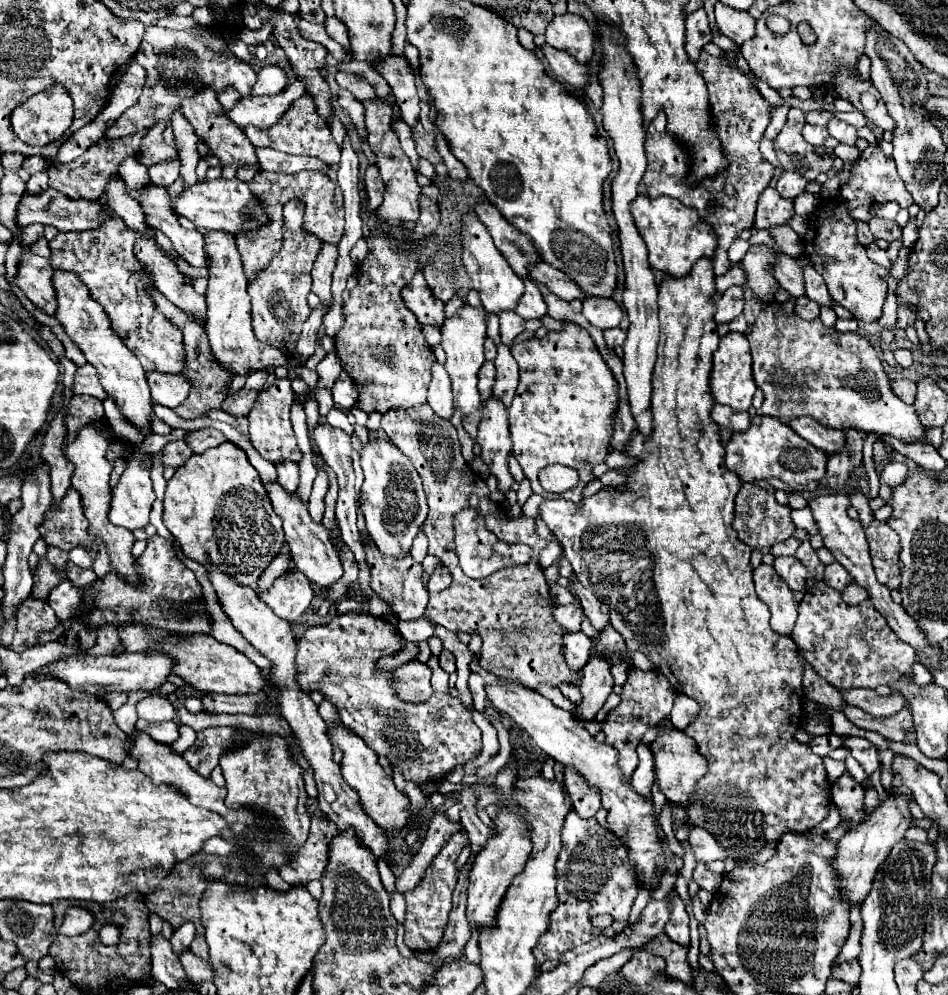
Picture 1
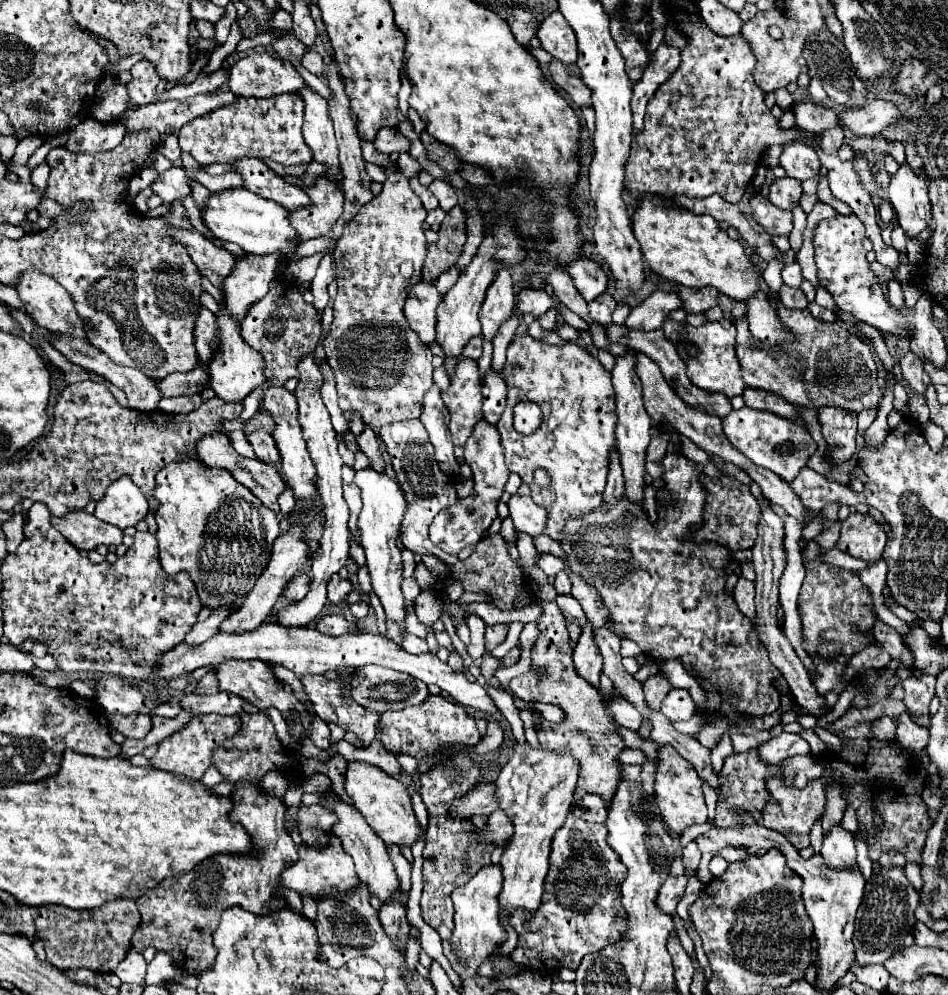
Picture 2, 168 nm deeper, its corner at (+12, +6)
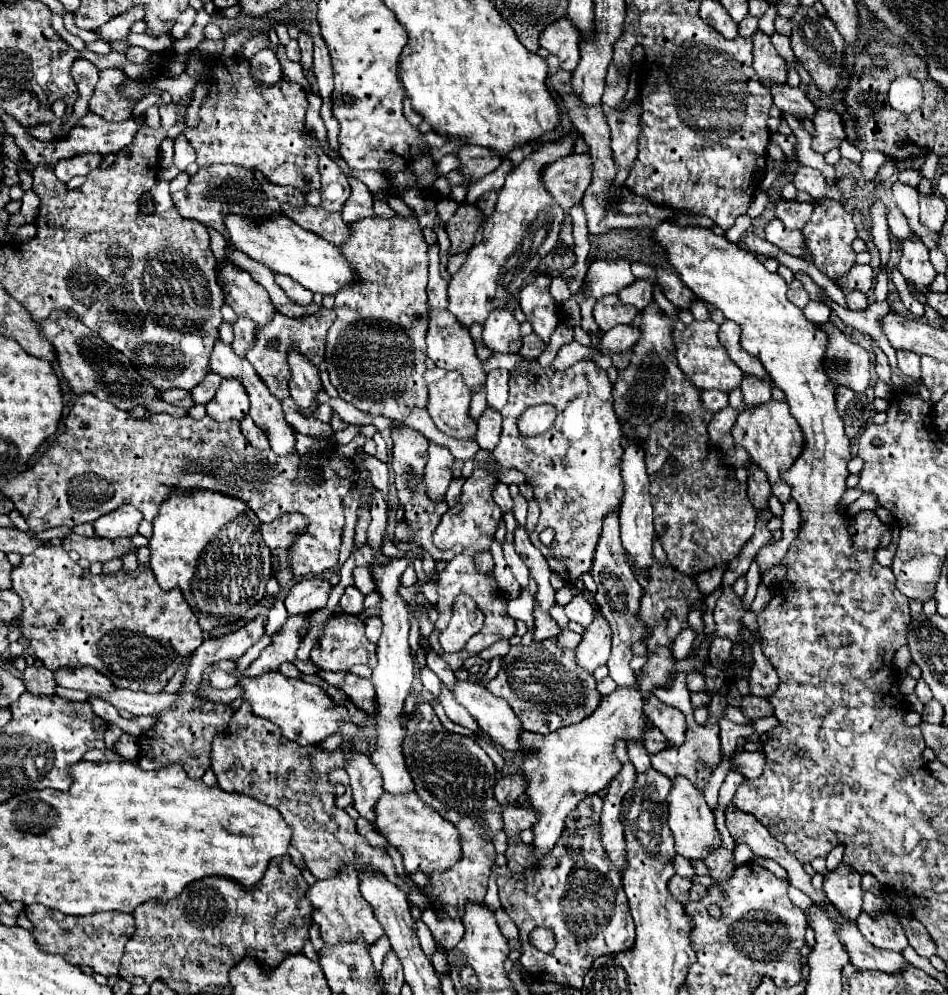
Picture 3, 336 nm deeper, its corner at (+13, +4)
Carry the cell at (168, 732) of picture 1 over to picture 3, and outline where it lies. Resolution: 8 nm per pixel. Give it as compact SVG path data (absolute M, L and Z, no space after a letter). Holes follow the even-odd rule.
M123 734L115 744L113 744L113 750L123 758L123 760L135 760L137 758L137 752L139 752L139 746L137 746L137 736L129 736L129 734Z

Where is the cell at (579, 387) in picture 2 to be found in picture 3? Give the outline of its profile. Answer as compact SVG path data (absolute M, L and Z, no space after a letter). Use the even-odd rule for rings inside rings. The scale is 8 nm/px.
M537 360L523 362L521 370L511 374L509 402L501 410L501 416L501 440L491 454L505 468L521 470L527 476L527 484L533 488L541 516L531 532L531 542L541 550L549 568L557 572L565 584L583 592L585 584L581 576L591 572L603 520L621 508L625 492L621 480L623 434L613 412L607 372L595 362L577 362L563 372L541 368ZM537 404L553 404L557 408L557 418L547 432L529 438L519 432L517 422L527 408ZM545 528L555 530L555 538L549 546L539 540Z

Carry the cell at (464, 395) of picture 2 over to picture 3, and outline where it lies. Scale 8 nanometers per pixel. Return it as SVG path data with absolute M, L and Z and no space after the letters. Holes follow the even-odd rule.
M447 372L445 378L441 378L435 384L429 384L429 396L427 396L427 412L431 412L431 418L435 426L455 438L473 438L477 432L477 424L467 416L469 412L471 394L467 392L467 386L463 384L463 378L459 372Z

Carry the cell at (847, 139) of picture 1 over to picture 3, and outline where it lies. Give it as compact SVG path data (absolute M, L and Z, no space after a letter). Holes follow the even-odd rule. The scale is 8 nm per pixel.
M773 84L771 94L773 94L773 100L775 100L775 106L781 112L789 112L795 118L807 116L807 118L813 120L817 106L805 96L803 88L791 88L787 84Z

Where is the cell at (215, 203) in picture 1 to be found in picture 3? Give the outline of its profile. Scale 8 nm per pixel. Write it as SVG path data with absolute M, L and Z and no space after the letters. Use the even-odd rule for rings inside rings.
M227 214L225 226L229 232L229 240L245 252L249 258L263 262L273 272L287 274L301 286L305 286L311 292L317 294L331 294L335 296L341 288L353 286L359 282L359 276L351 270L349 262L343 258L343 254L321 236L315 236L313 232L307 232L299 224L295 224L287 216L273 216L261 222L251 222L245 216Z

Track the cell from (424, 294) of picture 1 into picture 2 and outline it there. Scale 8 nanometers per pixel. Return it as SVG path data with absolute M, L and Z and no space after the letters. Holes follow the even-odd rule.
M416 282L408 288L406 304L404 304L404 316L410 324L410 328L420 336L424 344L430 344L436 340L436 306L442 302L442 296L438 294L434 284L428 282Z

